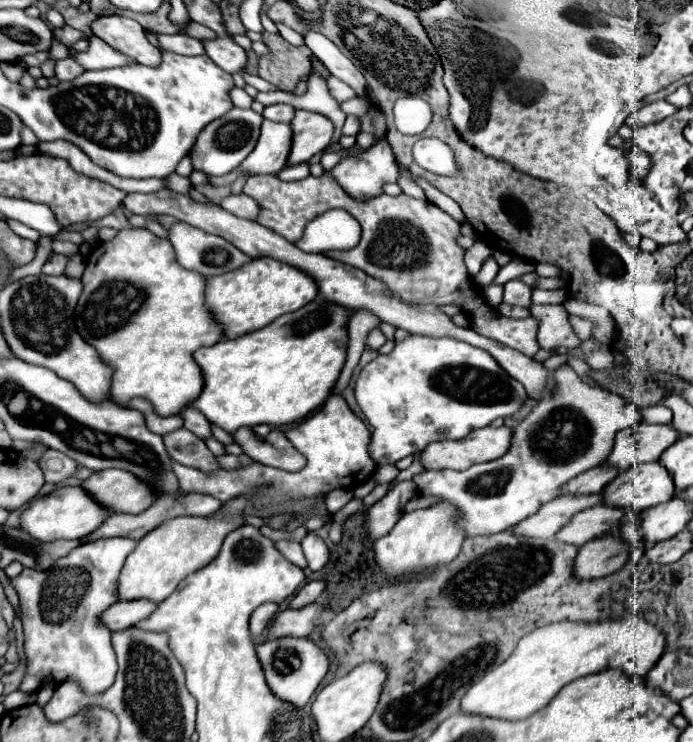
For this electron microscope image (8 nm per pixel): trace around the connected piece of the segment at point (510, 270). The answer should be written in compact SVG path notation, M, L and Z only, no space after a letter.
M515 257L508 264L499 269L493 283L504 285L511 279L519 278L526 273L534 272L534 270L534 263Z

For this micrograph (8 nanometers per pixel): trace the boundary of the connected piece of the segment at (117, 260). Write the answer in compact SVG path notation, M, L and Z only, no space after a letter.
M122 229L112 241L98 243L88 255L82 285L84 289L76 305L76 331L114 369L110 383L112 403L124 407L132 399L142 397L152 403L158 415L180 411L200 391L200 371L192 363L192 351L210 347L222 337L222 329L210 319L204 307L206 279L200 273L180 267L168 239L160 239L148 229Z

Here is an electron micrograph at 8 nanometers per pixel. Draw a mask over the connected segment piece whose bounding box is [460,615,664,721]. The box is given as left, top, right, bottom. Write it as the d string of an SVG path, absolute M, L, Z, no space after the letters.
M636 615L616 623L552 623L520 639L514 653L502 665L488 671L480 681L476 681L462 697L460 711L468 715L478 715L478 717L520 721L544 709L550 703L550 699L574 679L600 673L606 669L620 669L628 677L634 677L634 675L644 677L660 659L662 651L664 651L664 635L660 635L660 631L656 631L656 627L648 625L644 619L636 619Z

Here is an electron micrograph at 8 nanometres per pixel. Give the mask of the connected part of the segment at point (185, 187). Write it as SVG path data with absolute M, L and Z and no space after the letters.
M172 173L168 177L168 189L176 191L176 193L184 193L184 195L190 195L190 189L192 189L192 183L188 177L180 177L178 173Z

